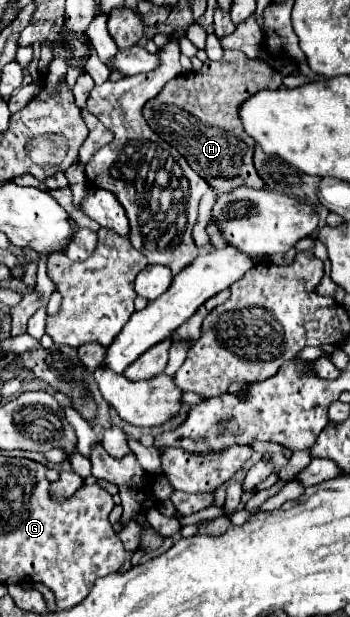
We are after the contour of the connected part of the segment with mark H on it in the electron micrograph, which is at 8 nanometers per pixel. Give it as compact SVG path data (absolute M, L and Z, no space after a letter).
M225 51L221 61L207 61L201 71L171 79L161 93L145 105L143 117L149 127L175 147L187 159L189 167L213 187L215 195L225 195L241 185L263 189L265 183L253 167L255 141L241 127L239 107L257 91L273 91L281 85L283 75L267 63L251 61L241 51Z

